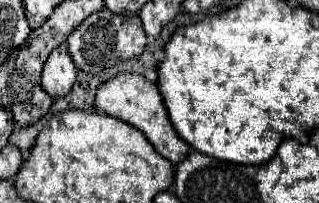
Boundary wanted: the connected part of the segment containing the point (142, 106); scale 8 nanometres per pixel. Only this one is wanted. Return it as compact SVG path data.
M122 73L116 79L102 85L96 93L96 109L106 111L108 115L118 117L118 119L134 125L136 129L140 129L148 137L148 141L154 145L154 149L174 165L178 165L190 151L190 145L178 137L176 129L170 123L170 117L168 117L168 111L164 107L158 85L148 81L144 75Z

